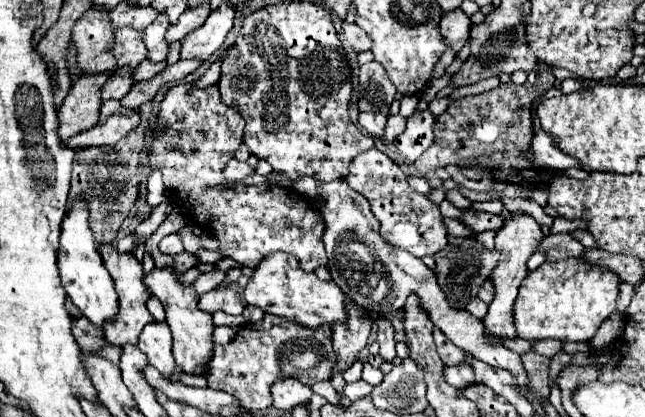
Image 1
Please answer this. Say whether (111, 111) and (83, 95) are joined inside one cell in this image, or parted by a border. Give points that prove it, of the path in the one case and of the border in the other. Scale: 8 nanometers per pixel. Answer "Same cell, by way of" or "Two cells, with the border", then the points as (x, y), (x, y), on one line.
Two cells, with the border (66, 142), (71, 137), (77, 135), (77, 133), (97, 125), (102, 102)

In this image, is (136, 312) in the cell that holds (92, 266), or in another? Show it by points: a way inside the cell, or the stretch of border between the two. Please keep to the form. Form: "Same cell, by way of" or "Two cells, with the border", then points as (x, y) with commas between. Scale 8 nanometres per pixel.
Two cells, with the border (98, 244), (98, 250), (103, 263), (113, 278), (119, 302), (117, 316), (113, 317), (113, 320), (108, 320), (107, 324), (103, 327)

